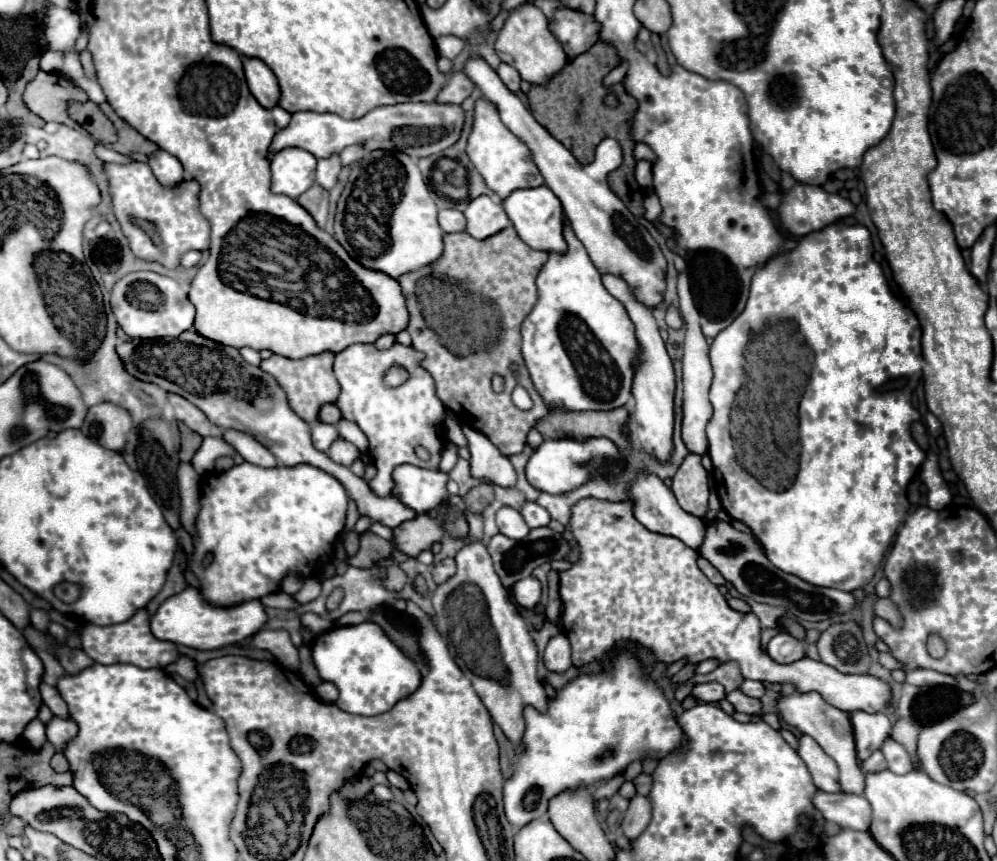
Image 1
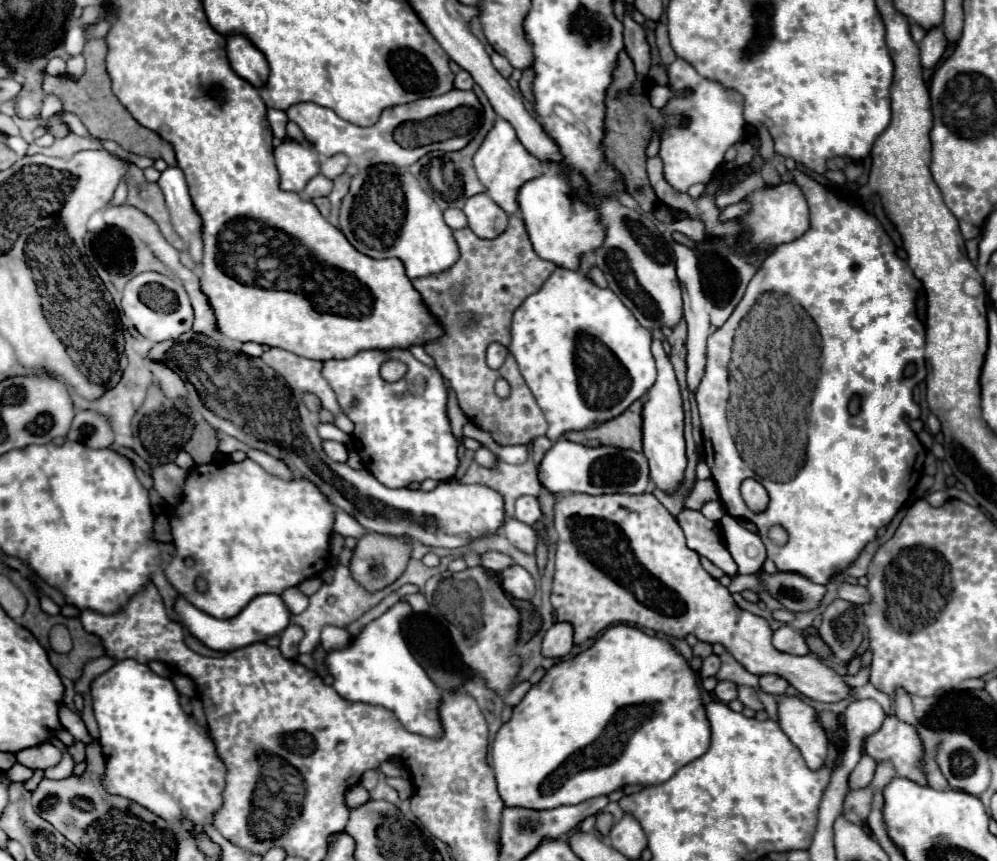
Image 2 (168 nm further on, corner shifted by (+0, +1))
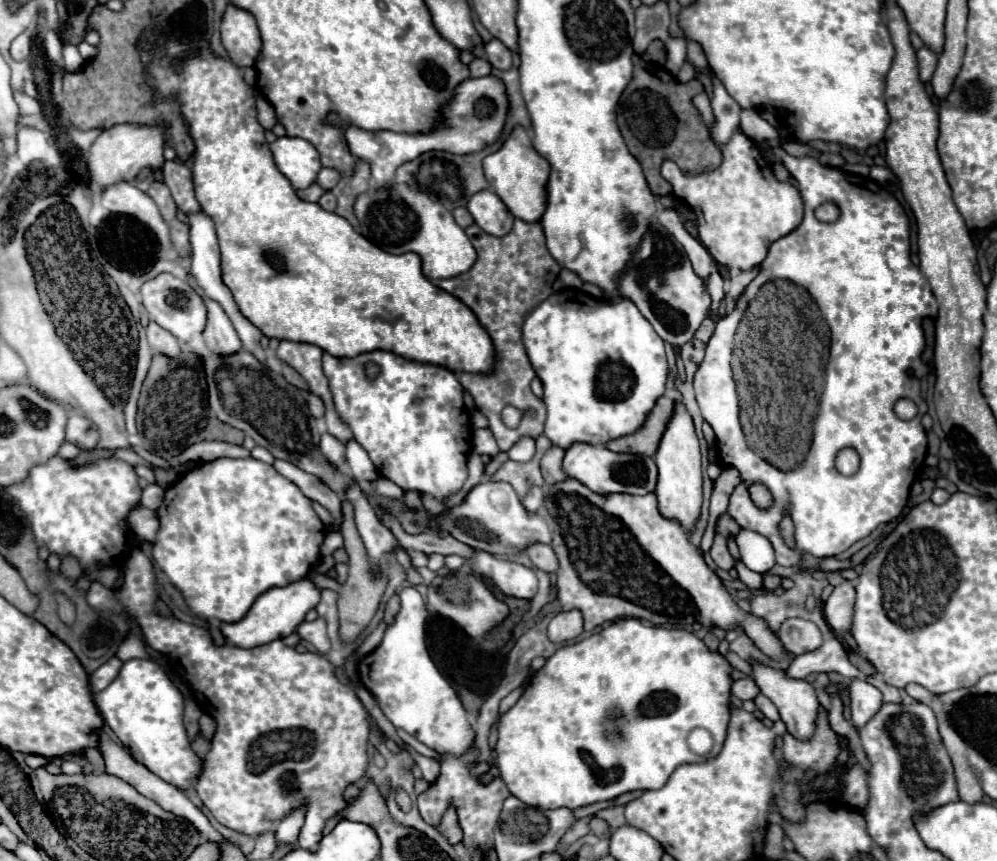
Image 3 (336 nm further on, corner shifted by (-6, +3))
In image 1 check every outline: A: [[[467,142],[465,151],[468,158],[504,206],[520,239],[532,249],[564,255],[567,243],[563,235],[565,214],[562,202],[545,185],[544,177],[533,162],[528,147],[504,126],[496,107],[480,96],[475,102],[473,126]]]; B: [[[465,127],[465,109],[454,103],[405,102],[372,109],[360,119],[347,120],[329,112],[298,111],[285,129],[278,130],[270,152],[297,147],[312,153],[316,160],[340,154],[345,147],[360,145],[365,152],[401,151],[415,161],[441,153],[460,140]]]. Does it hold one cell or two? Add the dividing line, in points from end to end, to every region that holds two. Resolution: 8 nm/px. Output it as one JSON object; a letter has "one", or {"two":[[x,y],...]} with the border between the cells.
{"A":{"two":[[544,185],[516,188],[501,202]]},"B":"one"}

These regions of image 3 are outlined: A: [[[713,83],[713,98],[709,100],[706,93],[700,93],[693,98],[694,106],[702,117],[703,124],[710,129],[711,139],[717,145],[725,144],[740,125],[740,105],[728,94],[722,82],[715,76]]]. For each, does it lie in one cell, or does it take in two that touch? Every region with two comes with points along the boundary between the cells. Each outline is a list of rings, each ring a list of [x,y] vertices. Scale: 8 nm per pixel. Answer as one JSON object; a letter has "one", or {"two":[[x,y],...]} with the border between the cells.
{"A":{"two":[[711,100],[710,107],[714,116],[714,123],[710,130]]}}

